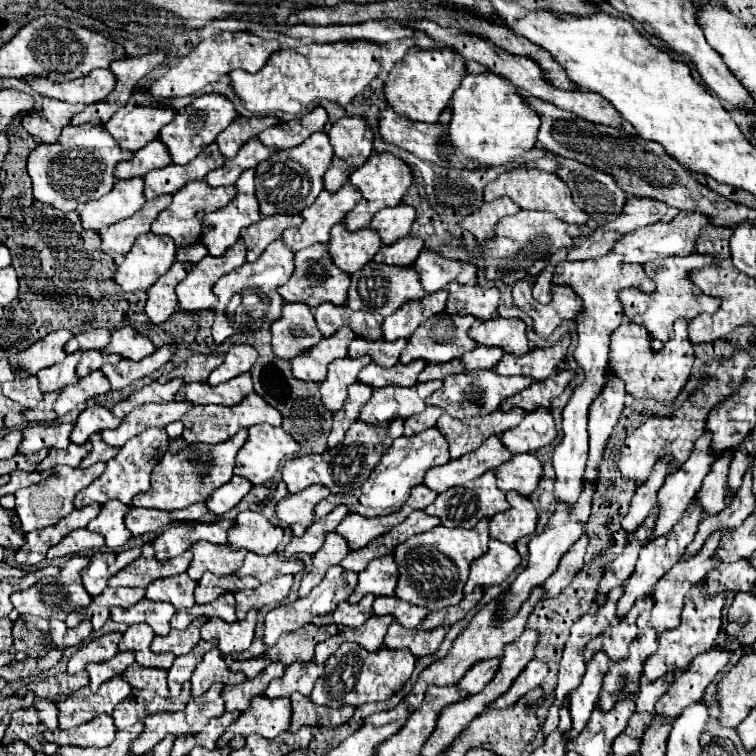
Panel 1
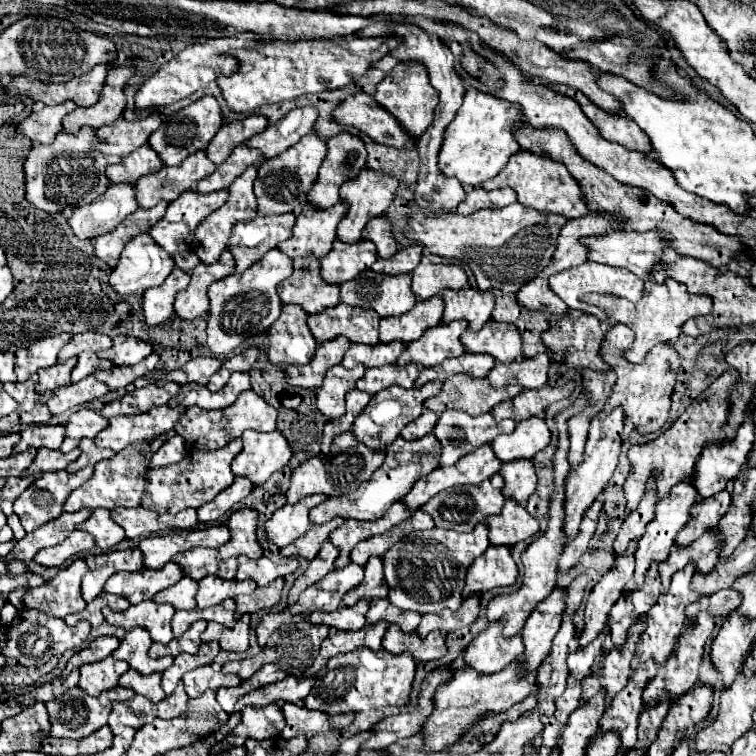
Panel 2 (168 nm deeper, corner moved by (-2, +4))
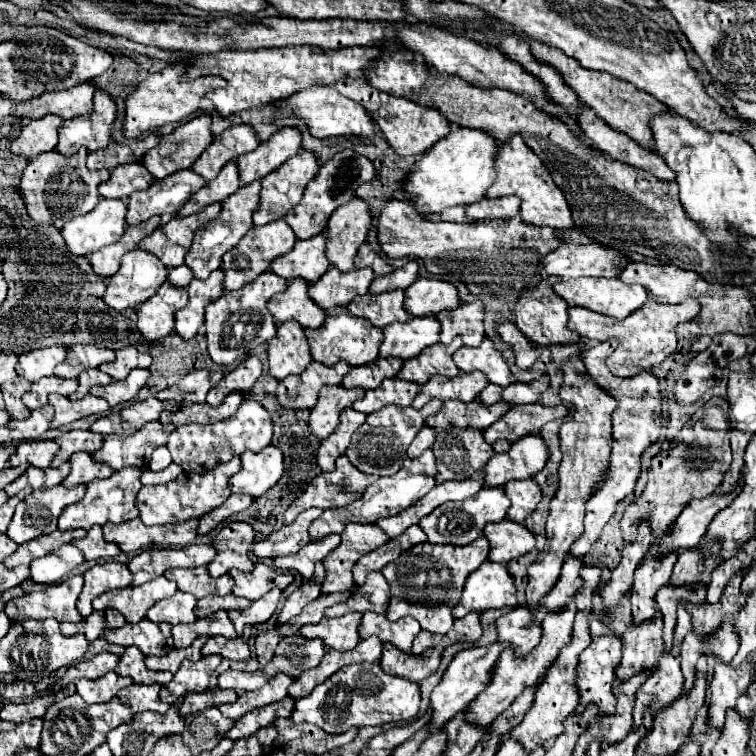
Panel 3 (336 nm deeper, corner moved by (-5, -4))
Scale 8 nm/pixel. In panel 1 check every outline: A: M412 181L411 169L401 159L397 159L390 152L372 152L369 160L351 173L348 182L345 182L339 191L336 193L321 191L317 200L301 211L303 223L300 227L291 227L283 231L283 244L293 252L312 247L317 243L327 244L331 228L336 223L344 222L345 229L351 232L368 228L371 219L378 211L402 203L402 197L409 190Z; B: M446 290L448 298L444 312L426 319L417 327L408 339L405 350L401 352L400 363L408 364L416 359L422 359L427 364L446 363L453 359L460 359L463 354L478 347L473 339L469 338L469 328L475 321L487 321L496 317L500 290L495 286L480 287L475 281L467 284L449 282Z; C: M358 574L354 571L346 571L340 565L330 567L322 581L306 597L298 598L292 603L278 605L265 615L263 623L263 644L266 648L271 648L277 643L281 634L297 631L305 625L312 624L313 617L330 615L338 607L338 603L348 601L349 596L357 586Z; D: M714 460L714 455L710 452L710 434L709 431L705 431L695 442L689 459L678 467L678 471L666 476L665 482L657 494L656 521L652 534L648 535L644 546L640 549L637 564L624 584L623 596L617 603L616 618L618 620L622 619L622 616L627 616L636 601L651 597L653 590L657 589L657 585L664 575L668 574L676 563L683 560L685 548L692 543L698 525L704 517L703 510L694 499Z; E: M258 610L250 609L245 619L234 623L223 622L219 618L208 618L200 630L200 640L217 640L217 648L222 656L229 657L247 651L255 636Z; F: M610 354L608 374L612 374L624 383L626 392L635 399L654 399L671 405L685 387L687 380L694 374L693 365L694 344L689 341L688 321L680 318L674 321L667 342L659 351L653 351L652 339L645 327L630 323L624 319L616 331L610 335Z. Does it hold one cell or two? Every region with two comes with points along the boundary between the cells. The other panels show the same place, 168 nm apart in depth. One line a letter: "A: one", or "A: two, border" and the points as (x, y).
A: two, border (347, 182), (359, 193), (360, 199), (345, 215), (344, 221)
B: two, border (444, 312), (464, 315), (468, 313), (477, 320)
C: one
D: two, border (693, 499), (685, 512), (666, 534), (646, 542)
E: one
F: one

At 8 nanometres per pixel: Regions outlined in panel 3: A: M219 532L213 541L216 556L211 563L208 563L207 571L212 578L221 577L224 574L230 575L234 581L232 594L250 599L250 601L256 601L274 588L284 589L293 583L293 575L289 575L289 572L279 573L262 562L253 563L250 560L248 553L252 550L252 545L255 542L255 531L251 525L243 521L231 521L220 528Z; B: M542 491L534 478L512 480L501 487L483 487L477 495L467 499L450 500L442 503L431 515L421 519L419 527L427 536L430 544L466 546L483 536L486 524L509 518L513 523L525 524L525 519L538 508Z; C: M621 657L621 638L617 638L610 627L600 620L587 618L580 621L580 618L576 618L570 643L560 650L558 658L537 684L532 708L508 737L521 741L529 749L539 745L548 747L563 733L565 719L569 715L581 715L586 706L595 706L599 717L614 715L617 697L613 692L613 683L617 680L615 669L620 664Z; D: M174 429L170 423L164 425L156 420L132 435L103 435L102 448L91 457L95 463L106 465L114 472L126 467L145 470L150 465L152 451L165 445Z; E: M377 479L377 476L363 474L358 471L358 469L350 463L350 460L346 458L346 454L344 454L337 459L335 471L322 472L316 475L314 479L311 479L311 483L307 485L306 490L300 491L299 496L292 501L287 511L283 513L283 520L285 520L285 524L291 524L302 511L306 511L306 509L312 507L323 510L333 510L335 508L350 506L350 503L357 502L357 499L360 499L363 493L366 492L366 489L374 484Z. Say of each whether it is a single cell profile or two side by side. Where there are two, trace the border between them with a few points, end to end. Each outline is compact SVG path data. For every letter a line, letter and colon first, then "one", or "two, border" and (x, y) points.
A: two, border (254, 563), (253, 567), (247, 572), (230, 569), (226, 573)
B: two, border (503, 486), (504, 494), (510, 503), (506, 512), (507, 517)
C: two, border (590, 619), (590, 642), (578, 656), (576, 668), (575, 683), (579, 701), (575, 713)
D: one
E: one

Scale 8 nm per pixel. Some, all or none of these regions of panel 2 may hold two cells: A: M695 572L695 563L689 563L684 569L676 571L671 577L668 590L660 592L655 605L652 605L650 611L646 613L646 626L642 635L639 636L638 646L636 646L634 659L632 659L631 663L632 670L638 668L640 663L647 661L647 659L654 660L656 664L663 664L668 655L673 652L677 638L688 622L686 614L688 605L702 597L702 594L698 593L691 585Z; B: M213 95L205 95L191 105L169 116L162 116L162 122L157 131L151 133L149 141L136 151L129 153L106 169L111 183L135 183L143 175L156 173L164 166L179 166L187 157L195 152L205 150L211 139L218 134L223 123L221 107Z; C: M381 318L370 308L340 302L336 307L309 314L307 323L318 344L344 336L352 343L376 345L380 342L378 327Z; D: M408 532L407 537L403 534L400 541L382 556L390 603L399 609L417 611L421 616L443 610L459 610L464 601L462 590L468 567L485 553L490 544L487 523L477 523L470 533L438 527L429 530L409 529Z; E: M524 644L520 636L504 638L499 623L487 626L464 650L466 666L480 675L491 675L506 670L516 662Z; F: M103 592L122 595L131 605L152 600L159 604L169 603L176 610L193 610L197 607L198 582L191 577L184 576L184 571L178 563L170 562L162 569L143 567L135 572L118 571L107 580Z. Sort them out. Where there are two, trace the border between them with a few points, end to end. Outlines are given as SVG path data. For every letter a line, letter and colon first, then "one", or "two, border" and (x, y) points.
A: one
B: two, border (148, 141), (156, 153), (164, 165)
C: one
D: one
E: one
F: two, border (184, 576), (160, 590), (152, 600)

